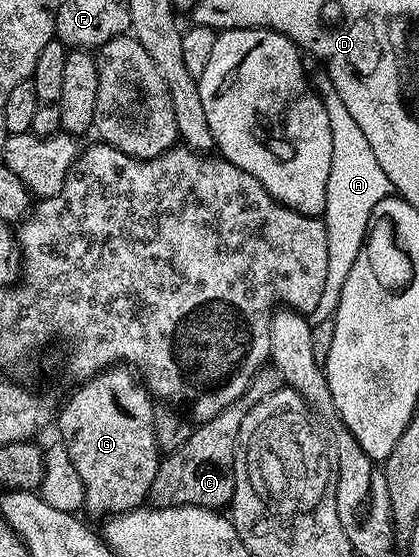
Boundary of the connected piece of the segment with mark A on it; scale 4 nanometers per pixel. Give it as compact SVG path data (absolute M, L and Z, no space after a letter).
M315 66L315 69L310 69L309 79L325 106L325 114L329 114L330 133L333 134L332 165L329 168L328 189L325 190L325 206L321 215L325 234L329 238L329 267L325 291L321 293L317 306L309 313L311 323L316 324L334 317L345 286L345 278L349 278L350 267L353 262L357 262L357 254L367 239L367 227L373 214L373 206L392 195L393 189L389 178L385 178L385 170L377 166L373 146L369 146L361 126L357 126L357 122L353 122L353 114L345 110L345 102L341 102L341 94L337 94L329 74L322 66Z

